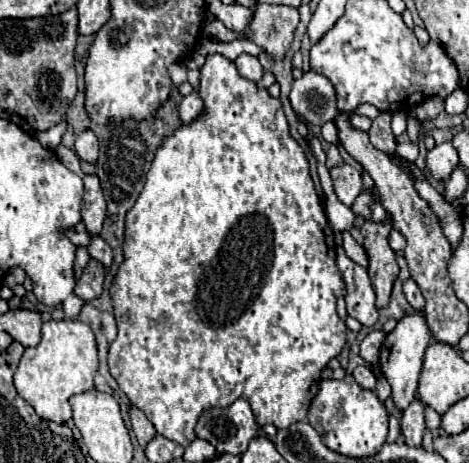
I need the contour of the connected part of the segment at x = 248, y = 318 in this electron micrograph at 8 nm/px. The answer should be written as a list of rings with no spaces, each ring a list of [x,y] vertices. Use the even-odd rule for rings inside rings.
[[[209,55],[201,67],[201,85],[197,95],[203,99],[201,115],[167,135],[155,153],[151,169],[147,173],[145,187],[125,219],[125,261],[121,263],[117,277],[111,285],[111,297],[115,305],[117,337],[109,347],[109,369],[123,393],[129,397],[131,405],[145,411],[147,419],[155,425],[157,433],[187,447],[195,435],[193,427],[197,415],[205,407],[229,407],[237,399],[249,399],[253,415],[259,425],[273,423],[277,429],[289,427],[291,423],[303,421],[311,403],[311,389],[317,393],[321,381],[321,369],[341,353],[345,347],[345,323],[337,317],[335,303],[339,295],[345,295],[345,281],[335,263],[335,239],[333,229],[325,217],[323,201],[317,195],[315,183],[309,175],[309,161],[301,145],[291,137],[287,117],[283,113],[281,101],[271,97],[267,89],[257,87],[239,75],[233,61],[223,55]]]

